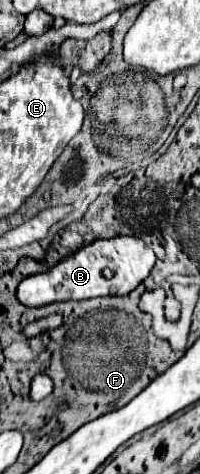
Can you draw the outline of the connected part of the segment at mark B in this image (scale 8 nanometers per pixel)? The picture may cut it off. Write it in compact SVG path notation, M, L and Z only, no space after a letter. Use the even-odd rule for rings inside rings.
M112 237L112 239L98 239L90 245L80 247L68 259L62 259L46 273L36 273L26 277L18 285L18 299L24 305L40 307L54 301L68 301L68 299L90 299L90 297L112 297L112 295L128 295L134 291L152 271L156 259L154 251L138 237ZM104 269L112 269L112 277L106 279L102 275Z

